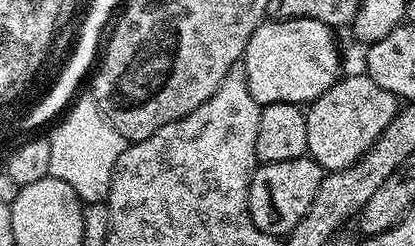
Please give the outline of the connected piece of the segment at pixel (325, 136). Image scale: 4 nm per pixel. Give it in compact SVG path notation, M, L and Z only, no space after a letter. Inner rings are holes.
M367 74L346 75L336 79L335 84L325 89L325 93L321 93L321 97L313 100L305 111L309 129L307 155L318 161L324 172L340 171L357 162L369 148L375 146L377 137L385 133L389 121L393 121L397 110L396 95L381 89L381 85L374 83Z

